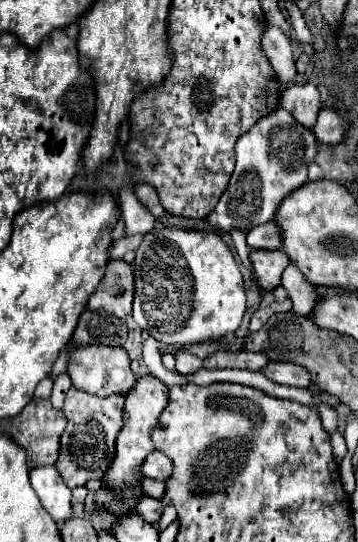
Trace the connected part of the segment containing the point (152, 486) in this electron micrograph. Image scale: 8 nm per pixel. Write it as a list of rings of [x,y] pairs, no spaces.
[[[143,478],[141,480],[143,484],[143,490],[147,496],[161,500],[165,493],[165,483],[159,480],[149,480],[149,478]]]

